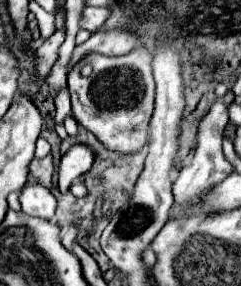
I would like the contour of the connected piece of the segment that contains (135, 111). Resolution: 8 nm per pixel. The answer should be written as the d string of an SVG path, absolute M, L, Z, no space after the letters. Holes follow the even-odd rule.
M136 47L128 55L106 57L100 53L84 55L68 73L68 91L72 99L72 117L96 135L96 139L118 153L138 153L148 141L148 121L154 105L154 79L150 69L152 55L148 49ZM90 63L92 75L82 77L82 67Z

